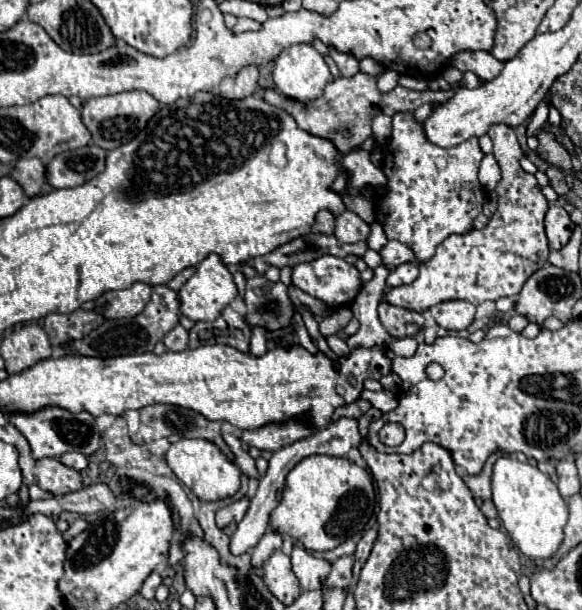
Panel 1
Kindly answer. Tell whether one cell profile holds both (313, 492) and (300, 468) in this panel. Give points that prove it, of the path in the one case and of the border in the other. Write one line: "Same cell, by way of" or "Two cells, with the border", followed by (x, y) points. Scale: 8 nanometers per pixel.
Same cell, by way of (300, 485)

